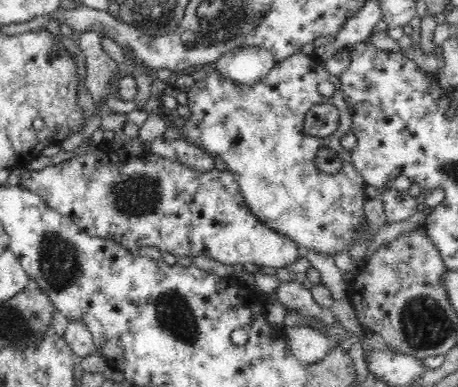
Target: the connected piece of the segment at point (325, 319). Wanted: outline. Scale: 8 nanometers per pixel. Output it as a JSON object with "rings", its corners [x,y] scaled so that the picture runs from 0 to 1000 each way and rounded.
{"rings":[[[611,729],[600,755],[620,791],[642,796],[651,806],[686,817],[703,827],[707,842],[721,848],[729,876],[725,881],[760,881],[755,858],[734,835],[721,804],[703,798],[683,770],[679,749],[664,744],[662,734],[646,729]]]}

